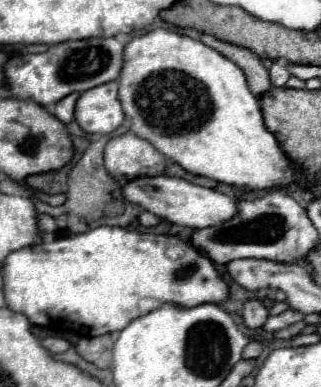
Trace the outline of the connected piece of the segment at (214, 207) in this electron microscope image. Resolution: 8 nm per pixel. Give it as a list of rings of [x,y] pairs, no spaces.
[[[165,174],[159,176],[137,176],[133,180],[125,180],[121,184],[121,192],[125,200],[139,204],[147,212],[169,220],[179,226],[187,228],[207,228],[207,226],[217,226],[237,214],[237,202],[221,192],[215,192],[211,188],[203,188],[197,184],[191,184],[183,178],[171,178]]]

